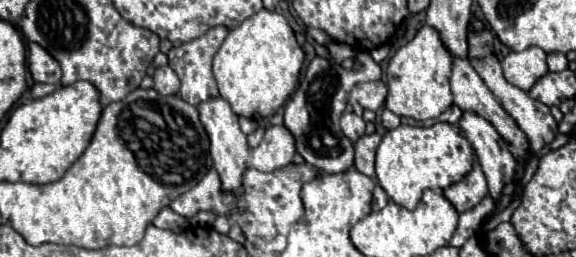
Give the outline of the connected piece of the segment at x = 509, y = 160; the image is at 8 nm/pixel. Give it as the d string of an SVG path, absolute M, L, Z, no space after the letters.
M462 112L458 122L464 136L476 150L482 172L488 180L488 195L498 200L504 184L512 182L516 170L516 158L510 154L508 144L496 132L496 128L474 112Z

